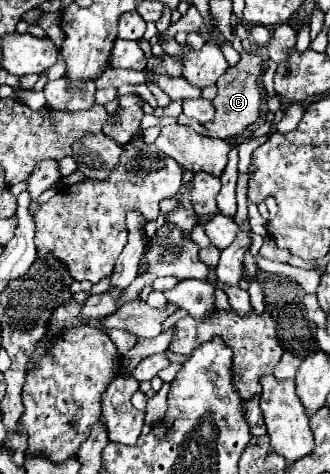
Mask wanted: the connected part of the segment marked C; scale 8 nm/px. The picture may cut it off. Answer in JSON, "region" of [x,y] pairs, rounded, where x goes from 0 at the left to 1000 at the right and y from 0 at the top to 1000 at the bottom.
{"region":[[[736,110],[724,135],[706,143],[688,143],[688,152],[658,169],[658,203],[645,207],[652,224],[652,249],[621,262],[633,283],[645,291],[706,291],[730,283],[755,262],[767,262],[785,249],[785,224],[797,215],[797,181],[791,181],[791,160],[797,160],[797,122],[779,114]]]}

